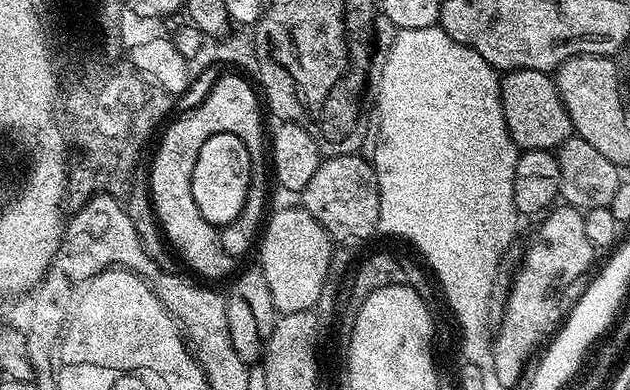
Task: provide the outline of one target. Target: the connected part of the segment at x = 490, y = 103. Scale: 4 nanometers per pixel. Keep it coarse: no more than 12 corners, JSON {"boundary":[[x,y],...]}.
{"boundary":[[438,25],[380,65],[378,233],[494,368],[520,220],[500,73]]}

